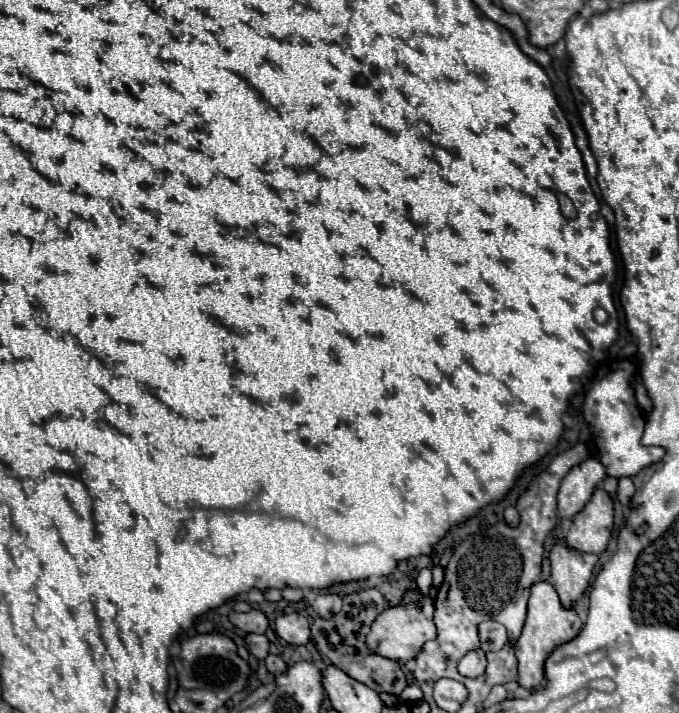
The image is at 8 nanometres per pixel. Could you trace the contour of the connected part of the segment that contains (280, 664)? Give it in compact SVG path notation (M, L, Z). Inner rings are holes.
M270 654L270 656L268 656L264 662L266 662L266 670L268 670L270 674L274 674L274 676L278 676L278 674L286 672L286 664L284 664L284 660L282 660L280 656Z

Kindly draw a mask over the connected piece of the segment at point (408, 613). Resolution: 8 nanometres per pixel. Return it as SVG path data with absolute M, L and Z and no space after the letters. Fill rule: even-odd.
M418 590L406 592L404 604L396 608L386 608L372 624L370 634L366 636L366 646L372 654L384 656L388 660L406 662L410 658L416 658L416 654L422 650L422 644L430 640L430 612L434 612L434 604L428 596L420 596ZM416 602L422 602L422 608L416 608Z

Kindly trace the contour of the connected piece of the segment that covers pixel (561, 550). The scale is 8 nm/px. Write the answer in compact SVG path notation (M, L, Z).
M556 544L552 548L550 582L554 584L564 608L572 608L582 598L590 584L596 562L598 562L596 554L578 554L566 548L566 544Z

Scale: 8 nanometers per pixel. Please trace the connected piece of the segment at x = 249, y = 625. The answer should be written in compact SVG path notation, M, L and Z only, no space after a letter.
M250 610L248 614L230 614L230 622L246 634L264 634L268 628L268 618L260 610Z

